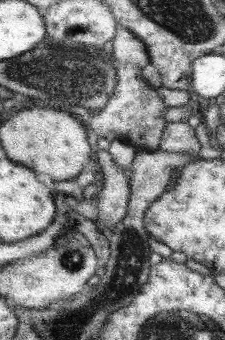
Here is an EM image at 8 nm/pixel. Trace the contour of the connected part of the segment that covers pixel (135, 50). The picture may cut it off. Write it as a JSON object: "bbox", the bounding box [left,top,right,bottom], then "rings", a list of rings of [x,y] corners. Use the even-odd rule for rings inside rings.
{"bbox":[113,24,152,68],"rings":[[[121,24],[113,41],[113,59],[115,62],[131,63],[139,68],[146,68],[152,63],[146,44]]]}

